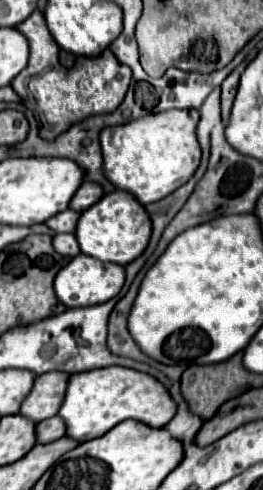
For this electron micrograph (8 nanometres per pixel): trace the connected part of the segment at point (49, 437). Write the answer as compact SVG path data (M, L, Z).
M59 415L37 423L37 443L51 443L67 433L67 427Z

